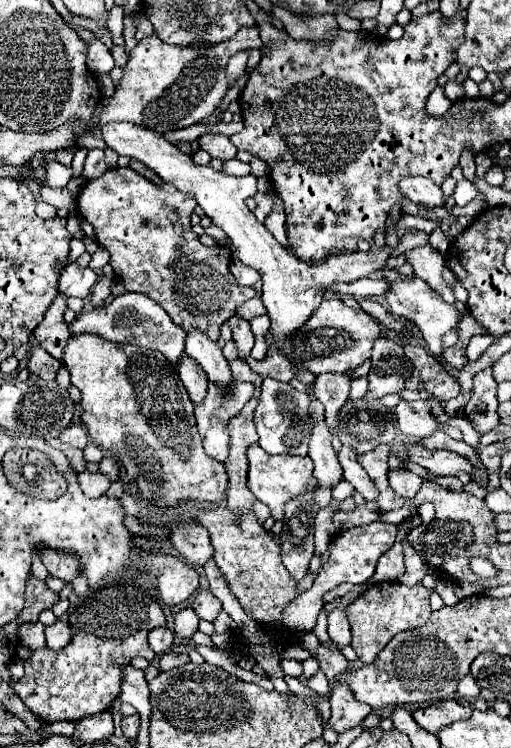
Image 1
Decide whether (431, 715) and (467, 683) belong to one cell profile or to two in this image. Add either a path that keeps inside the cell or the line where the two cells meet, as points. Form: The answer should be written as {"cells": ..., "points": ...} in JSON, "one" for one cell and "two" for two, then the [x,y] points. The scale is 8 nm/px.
{"cells":"two","points":[[456,696],[465,698],[466,700],[469,700],[471,703],[473,703]]}

